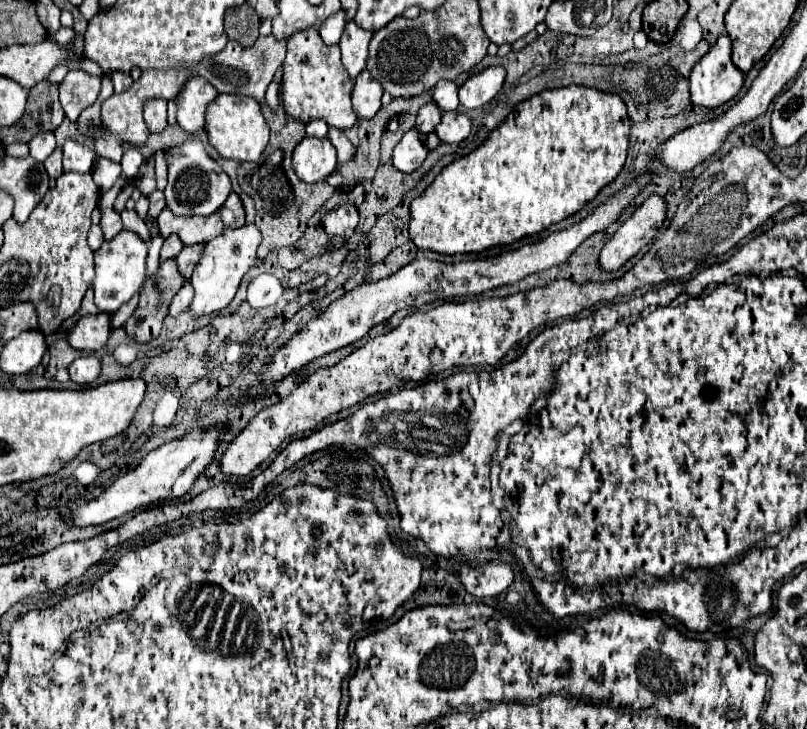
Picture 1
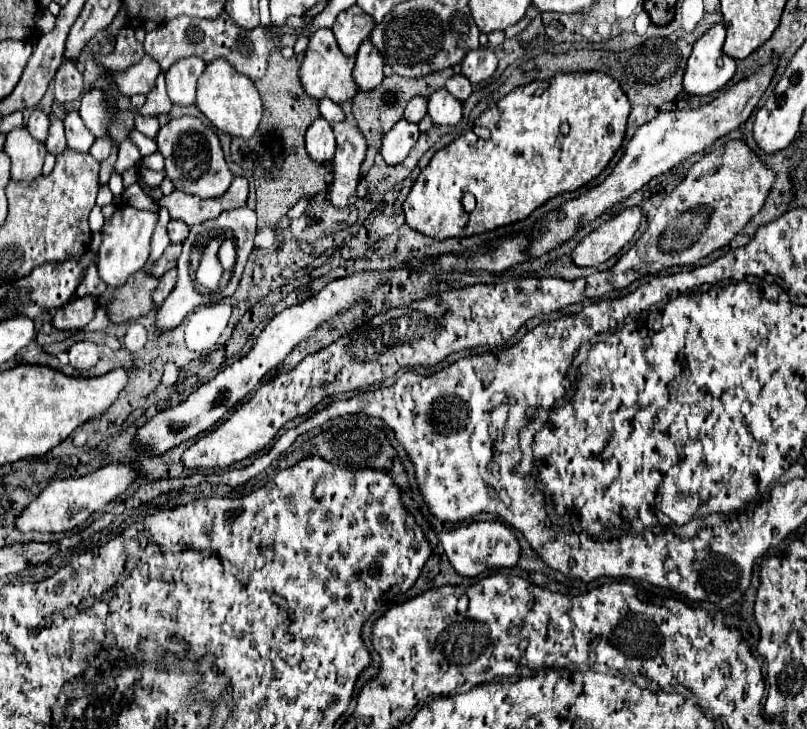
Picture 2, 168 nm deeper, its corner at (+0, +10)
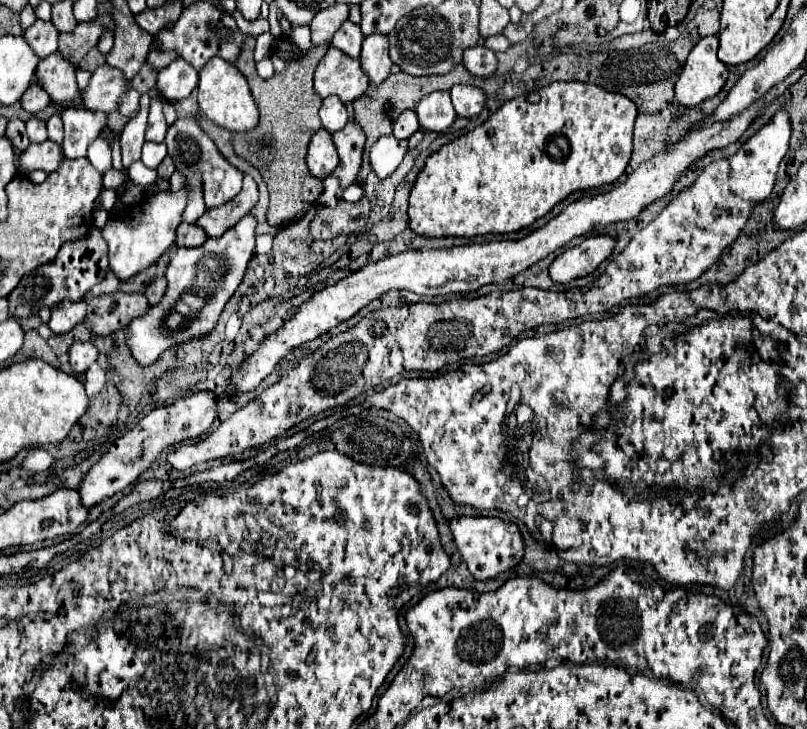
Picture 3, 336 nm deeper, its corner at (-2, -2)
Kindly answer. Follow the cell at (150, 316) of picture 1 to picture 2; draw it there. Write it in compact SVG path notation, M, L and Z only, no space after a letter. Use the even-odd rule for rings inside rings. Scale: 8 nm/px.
M139 271L127 285L123 285L123 289L115 289L115 301L107 305L111 321L119 325L147 315L153 309L153 291L157 285L157 277Z

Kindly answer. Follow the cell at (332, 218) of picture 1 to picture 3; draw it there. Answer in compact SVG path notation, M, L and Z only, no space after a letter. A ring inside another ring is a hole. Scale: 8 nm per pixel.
M349 121L341 131L333 133L333 143L339 151L339 167L335 169L335 175L339 177L341 187L347 187L355 183L357 171L361 167L365 133L355 121Z

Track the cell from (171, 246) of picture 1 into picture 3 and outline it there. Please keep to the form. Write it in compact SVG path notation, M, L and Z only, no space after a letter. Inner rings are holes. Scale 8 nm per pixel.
M181 223L177 229L177 247L199 247L207 239L207 233L199 225Z

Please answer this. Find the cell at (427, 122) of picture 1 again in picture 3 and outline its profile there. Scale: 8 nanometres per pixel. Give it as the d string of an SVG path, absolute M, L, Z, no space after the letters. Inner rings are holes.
M411 109L405 111L405 113L401 113L399 119L393 121L393 135L395 135L397 139L409 139L417 129L419 129L419 125L417 125L417 115L415 115Z

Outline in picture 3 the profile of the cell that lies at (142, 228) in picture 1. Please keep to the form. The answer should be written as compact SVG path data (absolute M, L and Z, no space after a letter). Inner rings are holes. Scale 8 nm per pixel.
M245 175L241 193L233 201L217 209L205 211L205 215L197 221L197 225L201 225L209 237L221 237L227 229L237 225L257 205L257 201L259 201L257 183L253 181L251 175Z

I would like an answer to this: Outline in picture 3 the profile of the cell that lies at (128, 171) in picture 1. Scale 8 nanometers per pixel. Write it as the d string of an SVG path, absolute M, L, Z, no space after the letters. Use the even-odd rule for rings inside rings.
M145 143L143 153L141 153L141 161L147 167L157 169L157 165L163 161L165 155L167 155L167 145L165 143Z

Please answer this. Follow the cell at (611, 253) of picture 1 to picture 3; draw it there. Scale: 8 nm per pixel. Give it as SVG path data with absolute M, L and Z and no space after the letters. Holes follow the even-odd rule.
M591 235L557 255L555 261L549 265L549 277L555 283L569 283L585 277L611 255L613 245L615 239L609 235Z

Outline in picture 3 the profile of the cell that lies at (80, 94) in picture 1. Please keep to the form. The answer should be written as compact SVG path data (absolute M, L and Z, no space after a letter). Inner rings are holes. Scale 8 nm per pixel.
M29 83L29 87L25 89L25 93L21 97L21 107L27 113L37 113L37 111L45 109L49 103L51 103L51 99L47 97L47 93L37 83Z

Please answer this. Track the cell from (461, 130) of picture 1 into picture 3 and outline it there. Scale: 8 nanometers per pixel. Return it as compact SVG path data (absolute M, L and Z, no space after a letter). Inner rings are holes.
M433 91L429 95L425 95L417 107L415 107L417 119L421 129L427 131L445 131L453 121L455 121L455 113L453 113L453 105L451 105L451 97L447 91Z

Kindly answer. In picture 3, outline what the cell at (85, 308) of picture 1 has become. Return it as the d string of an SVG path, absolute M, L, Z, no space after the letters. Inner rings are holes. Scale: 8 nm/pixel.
M109 269L109 271L107 271L107 275L105 275L105 279L103 279L95 289L91 289L91 295L113 293L113 291L117 291L117 289L119 289L119 285L121 285L119 277L115 277L115 273L111 273L111 269Z

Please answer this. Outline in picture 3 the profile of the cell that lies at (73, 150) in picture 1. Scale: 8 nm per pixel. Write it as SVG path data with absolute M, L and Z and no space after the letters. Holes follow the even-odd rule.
M69 107L61 113L61 119L65 123L65 157L77 159L85 155L89 141L93 141L93 137L97 137L97 133L107 125L109 115L103 111Z

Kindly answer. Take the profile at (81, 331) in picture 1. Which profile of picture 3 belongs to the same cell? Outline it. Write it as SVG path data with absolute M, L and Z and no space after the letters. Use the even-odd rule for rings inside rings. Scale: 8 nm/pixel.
M69 299L53 305L51 307L51 319L49 319L47 327L55 335L69 333L77 323L83 323L85 307L87 307L85 301L69 301Z

